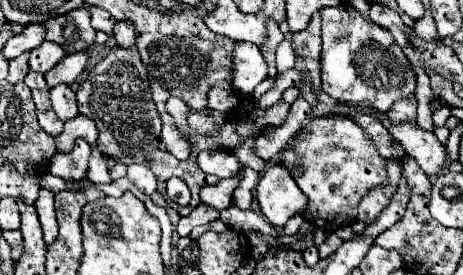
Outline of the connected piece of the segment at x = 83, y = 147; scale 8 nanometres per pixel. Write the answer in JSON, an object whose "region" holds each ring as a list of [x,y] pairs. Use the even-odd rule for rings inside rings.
{"region":[[[78,139],[78,143],[70,153],[56,153],[52,157],[50,173],[62,177],[68,183],[78,181],[88,171],[88,155],[90,155],[90,145],[84,139]]]}

